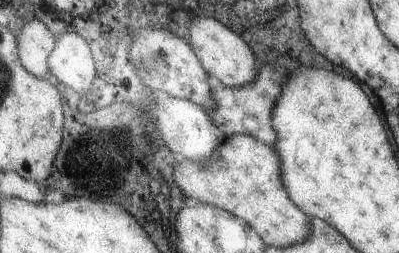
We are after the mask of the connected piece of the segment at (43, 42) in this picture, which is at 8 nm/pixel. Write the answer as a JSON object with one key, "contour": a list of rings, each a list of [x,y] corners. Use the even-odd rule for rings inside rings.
{"contour":[[[42,21],[28,23],[22,33],[17,35],[20,57],[28,71],[40,77],[46,77],[46,73],[51,71],[48,57],[56,47],[56,37]]]}

